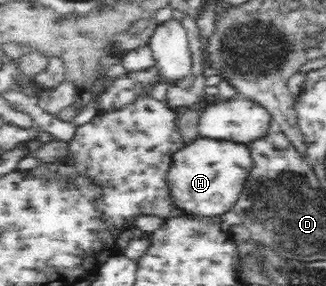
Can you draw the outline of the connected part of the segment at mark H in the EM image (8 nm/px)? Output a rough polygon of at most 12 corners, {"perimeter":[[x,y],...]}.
{"perimeter":[[197,137],[173,152],[179,210],[232,210],[251,167],[244,144]]}

